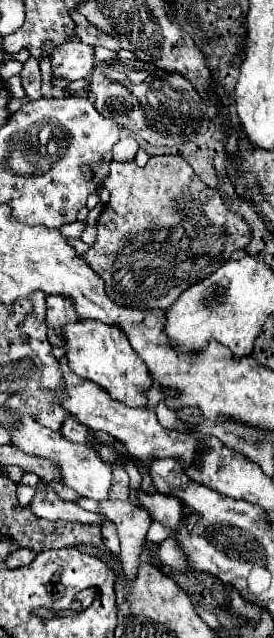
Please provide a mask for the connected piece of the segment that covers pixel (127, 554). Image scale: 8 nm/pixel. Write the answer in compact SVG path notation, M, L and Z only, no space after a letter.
M101 501L101 513L115 523L117 535L121 541L119 559L123 563L123 571L127 571L127 579L133 579L137 567L141 563L141 543L145 543L145 533L151 525L149 515L139 507L131 505L129 501Z

